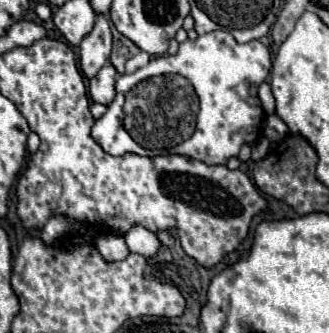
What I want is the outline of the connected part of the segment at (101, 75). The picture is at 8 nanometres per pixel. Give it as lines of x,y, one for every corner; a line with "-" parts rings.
107,63
91,81
89,81
89,93
95,103
109,105
115,99
115,79
117,71
111,63

